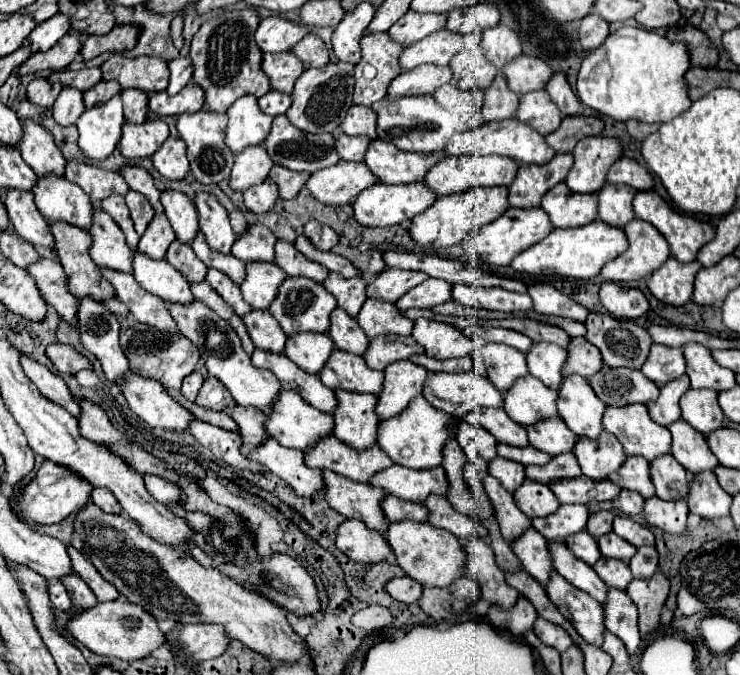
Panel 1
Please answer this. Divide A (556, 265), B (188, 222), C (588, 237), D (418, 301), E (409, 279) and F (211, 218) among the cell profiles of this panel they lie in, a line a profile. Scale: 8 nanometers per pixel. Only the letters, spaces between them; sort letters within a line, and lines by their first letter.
A C
B
D
E
F

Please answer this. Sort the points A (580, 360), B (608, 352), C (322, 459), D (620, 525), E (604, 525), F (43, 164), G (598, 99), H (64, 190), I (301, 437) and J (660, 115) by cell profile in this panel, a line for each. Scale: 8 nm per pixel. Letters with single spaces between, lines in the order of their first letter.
A
B
C
D
E
F
G J
H
I

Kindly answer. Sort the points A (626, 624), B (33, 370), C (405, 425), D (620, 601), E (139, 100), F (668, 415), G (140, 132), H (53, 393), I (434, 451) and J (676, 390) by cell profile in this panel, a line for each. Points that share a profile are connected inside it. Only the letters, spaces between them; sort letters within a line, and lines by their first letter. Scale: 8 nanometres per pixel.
A D
B H
C I
E
F J
G

